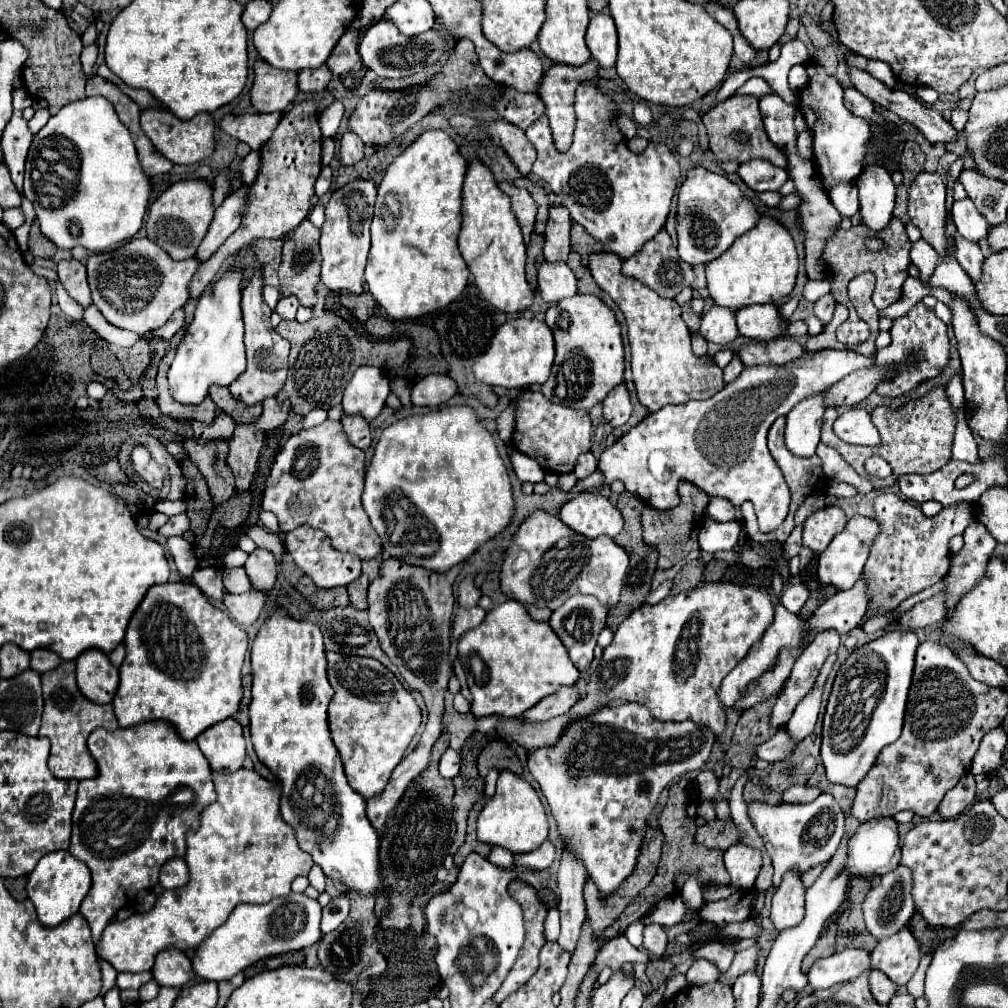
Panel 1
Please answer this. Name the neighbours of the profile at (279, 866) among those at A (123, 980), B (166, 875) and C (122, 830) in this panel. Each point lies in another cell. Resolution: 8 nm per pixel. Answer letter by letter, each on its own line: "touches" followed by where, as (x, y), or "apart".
A: touches (134, 972)
B: touches (188, 877)
C: touches (199, 813)

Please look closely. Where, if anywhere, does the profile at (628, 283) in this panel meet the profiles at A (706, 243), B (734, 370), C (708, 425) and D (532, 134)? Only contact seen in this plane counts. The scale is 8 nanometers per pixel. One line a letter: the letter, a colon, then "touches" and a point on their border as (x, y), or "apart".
A: apart
B: touches (722, 378)
C: touches (688, 400)
D: touches (614, 253)

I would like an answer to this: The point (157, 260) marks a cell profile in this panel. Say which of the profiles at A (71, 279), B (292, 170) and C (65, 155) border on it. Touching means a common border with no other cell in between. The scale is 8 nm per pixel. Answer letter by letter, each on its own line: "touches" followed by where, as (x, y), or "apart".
A: touches (88, 282)
B: touches (193, 279)
C: touches (112, 248)

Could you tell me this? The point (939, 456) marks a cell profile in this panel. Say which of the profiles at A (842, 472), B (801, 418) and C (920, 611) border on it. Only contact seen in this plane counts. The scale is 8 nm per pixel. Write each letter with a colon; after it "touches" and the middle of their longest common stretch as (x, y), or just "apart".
A: touches (842, 457)
B: touches (821, 432)
C: apart

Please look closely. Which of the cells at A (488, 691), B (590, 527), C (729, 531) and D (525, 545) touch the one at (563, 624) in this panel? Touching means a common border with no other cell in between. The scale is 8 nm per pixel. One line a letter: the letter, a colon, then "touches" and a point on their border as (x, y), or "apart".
A: touches (563, 646)
B: apart
C: apart
D: touches (582, 594)

